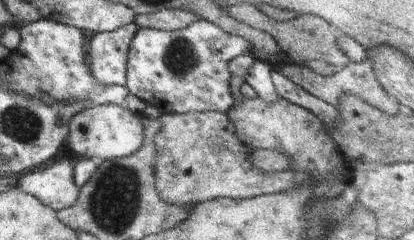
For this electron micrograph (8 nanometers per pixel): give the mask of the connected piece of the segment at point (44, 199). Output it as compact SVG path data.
M65 153L43 168L16 176L17 188L58 212L76 203L79 188L73 179L75 159Z

